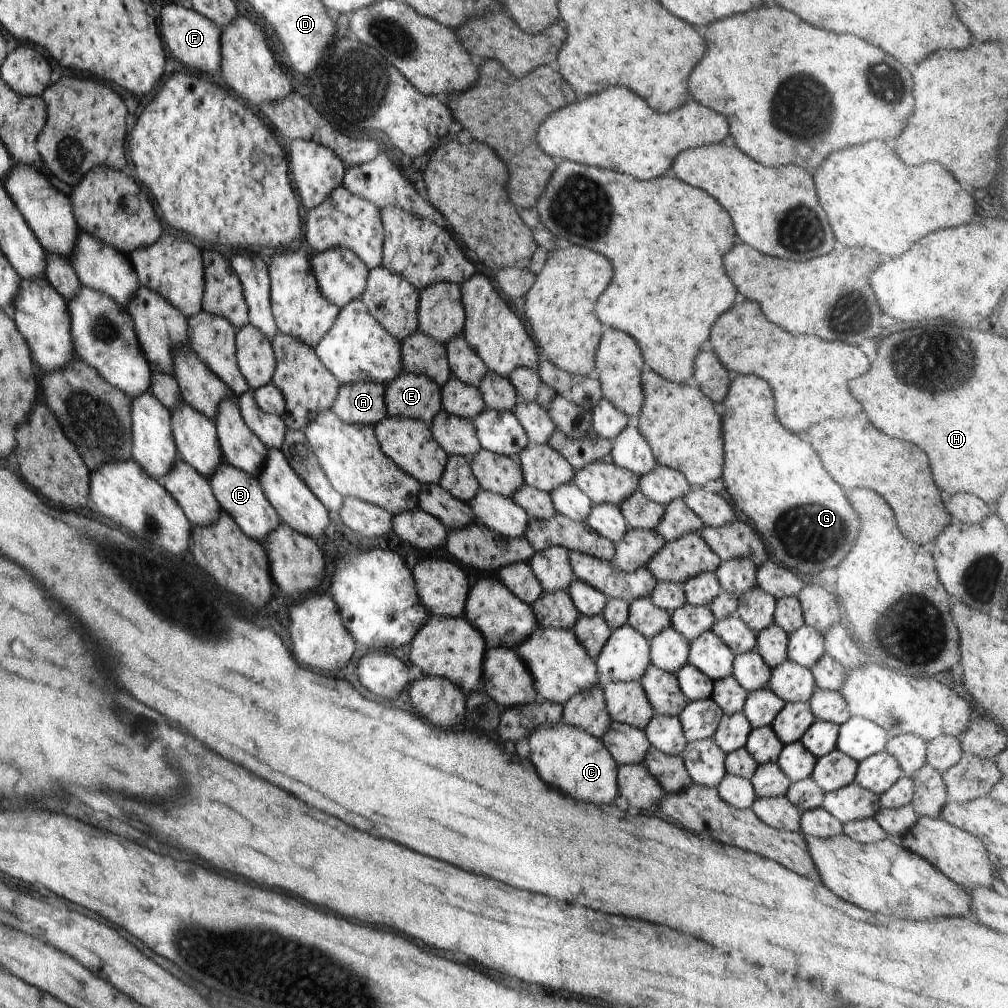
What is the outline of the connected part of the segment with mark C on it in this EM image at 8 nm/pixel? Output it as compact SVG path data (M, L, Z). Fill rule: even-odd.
M558 722L534 729L527 741L530 749L529 758L546 784L562 790L574 800L580 798L594 804L610 804L616 798L619 793L618 764L601 739L597 739L584 729Z

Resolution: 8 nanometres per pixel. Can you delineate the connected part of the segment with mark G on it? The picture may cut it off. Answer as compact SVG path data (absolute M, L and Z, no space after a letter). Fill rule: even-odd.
M756 375L734 376L725 401L716 409L722 417L726 452L724 482L741 514L752 520L774 556L800 576L836 568L858 538L858 514L822 468L812 446L776 420L770 386Z

